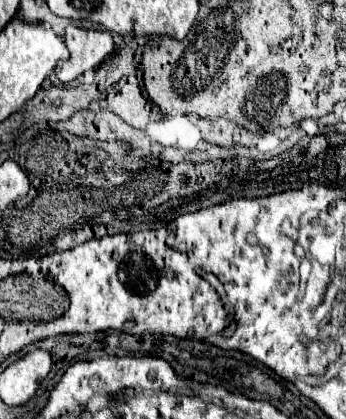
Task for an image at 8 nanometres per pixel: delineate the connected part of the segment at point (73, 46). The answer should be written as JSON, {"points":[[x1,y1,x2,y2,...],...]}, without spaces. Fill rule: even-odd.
{"points":[[68,26,64,42,70,50,68,62,58,62,54,74,60,82,72,82,76,76,98,68,112,52,112,36,102,30,84,30]]}

